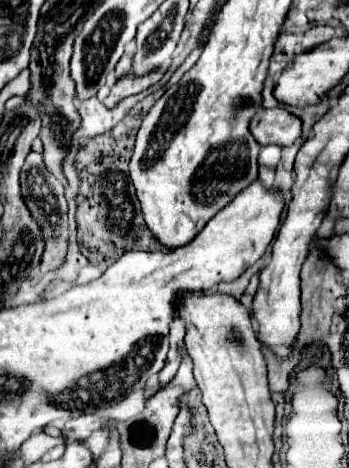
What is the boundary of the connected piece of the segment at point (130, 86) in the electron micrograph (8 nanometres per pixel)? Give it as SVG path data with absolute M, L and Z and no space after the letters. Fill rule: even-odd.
M155 71L155 73L149 73L149 75L145 75L145 77L131 77L131 75L127 75L127 77L119 79L119 81L111 87L111 93L109 93L109 97L105 99L105 105L107 105L109 109L113 109L121 99L145 91L147 87L155 85L161 77L163 77L163 71Z

